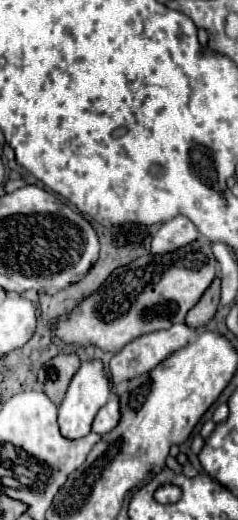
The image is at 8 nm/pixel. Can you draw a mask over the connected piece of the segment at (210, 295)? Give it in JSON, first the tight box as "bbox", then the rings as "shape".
{"bbox":[186,276,220,328],"shape":[[[216,276],[214,282],[208,286],[208,290],[198,300],[198,304],[192,306],[192,310],[188,312],[186,324],[192,328],[206,326],[214,318],[214,314],[218,310],[218,302],[220,302],[220,278]]]}

